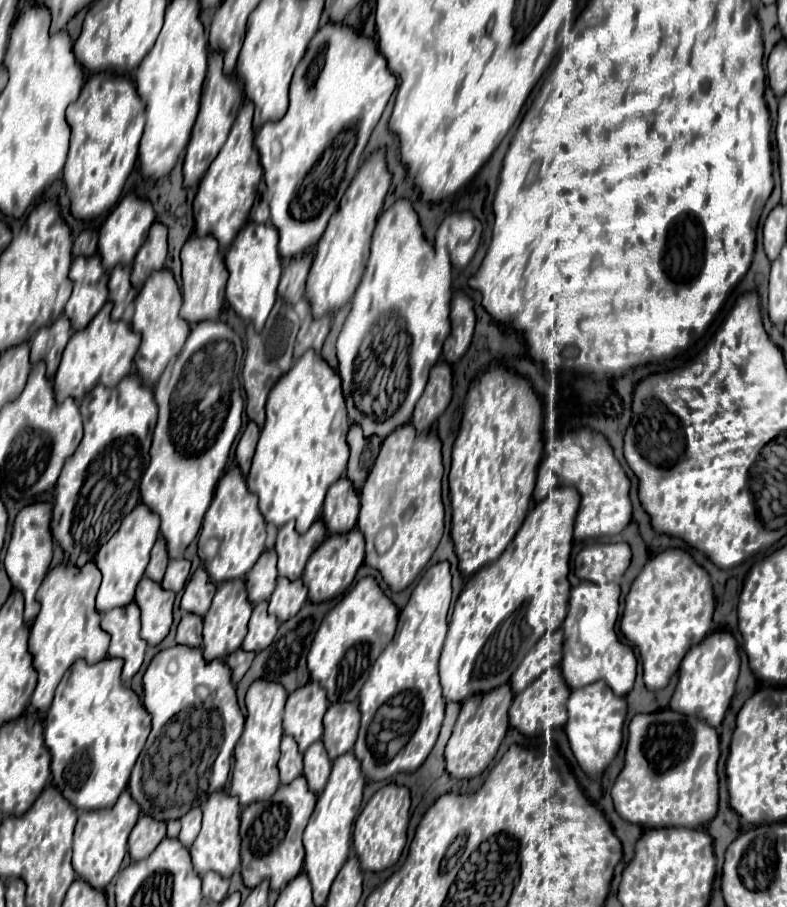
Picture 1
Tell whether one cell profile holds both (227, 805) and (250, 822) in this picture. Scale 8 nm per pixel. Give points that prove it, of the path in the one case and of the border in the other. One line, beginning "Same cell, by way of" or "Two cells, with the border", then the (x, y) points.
Two cells, with the border (240, 871), (242, 866), (242, 858), (240, 851), (242, 844), (242, 839), (240, 839), (240, 813), (242, 813), (242, 809)

